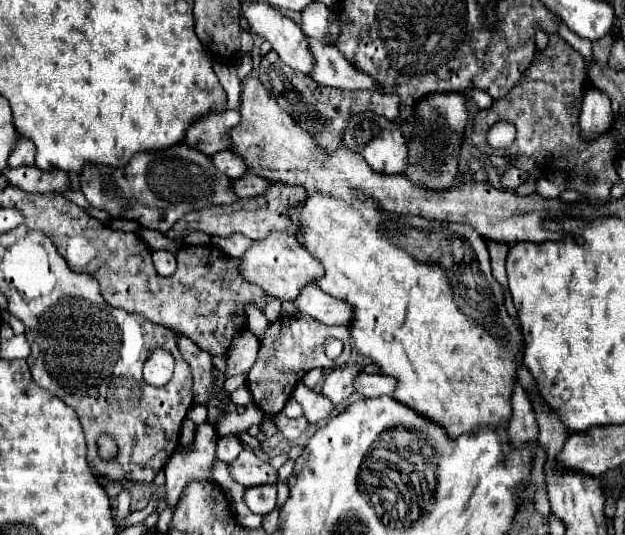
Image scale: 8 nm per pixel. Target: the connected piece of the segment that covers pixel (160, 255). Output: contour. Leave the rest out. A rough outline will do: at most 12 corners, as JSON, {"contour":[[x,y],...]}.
{"contour":[[153,251],[153,265],[161,277],[177,269],[171,251]]}

